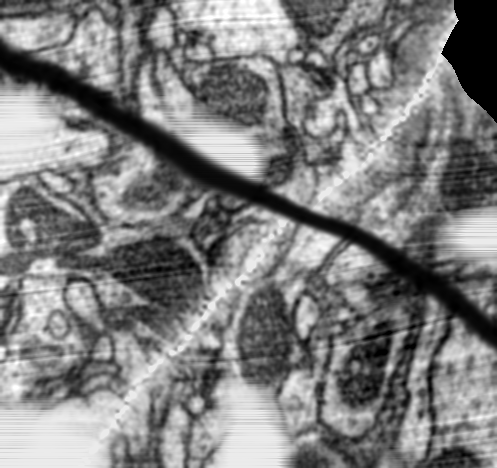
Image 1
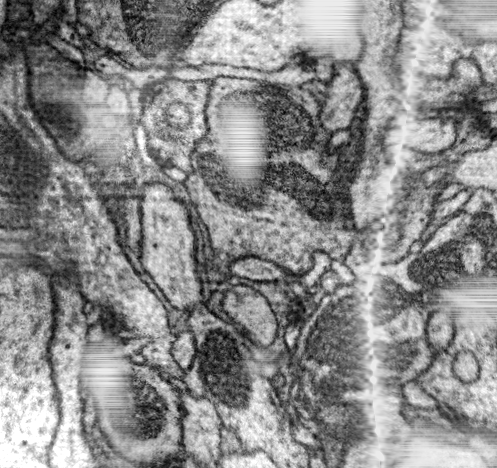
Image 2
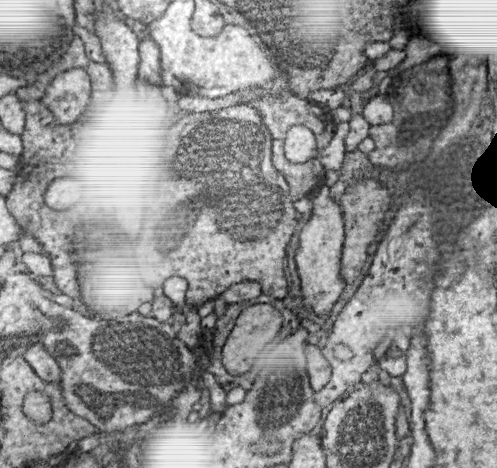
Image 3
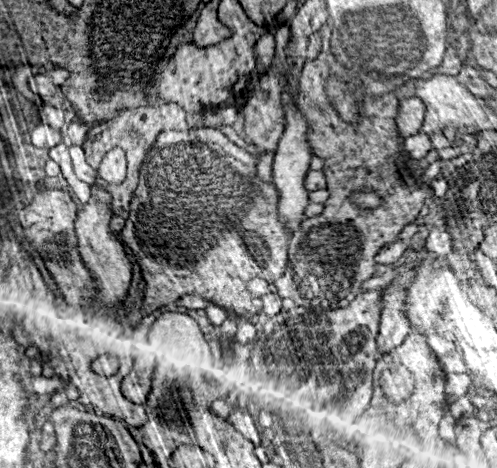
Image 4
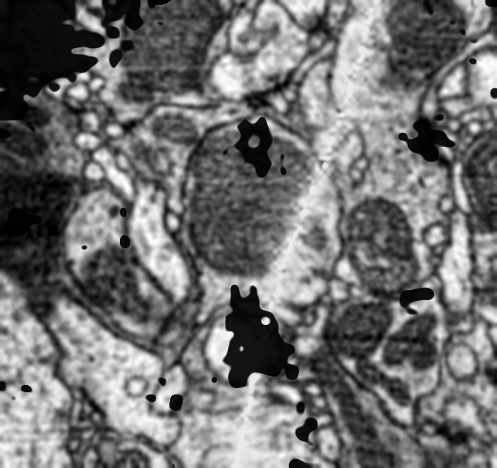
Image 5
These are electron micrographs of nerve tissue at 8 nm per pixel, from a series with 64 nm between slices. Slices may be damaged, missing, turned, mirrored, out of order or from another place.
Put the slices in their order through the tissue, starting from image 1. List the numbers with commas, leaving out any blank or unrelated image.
1, 2, 3, 4, 5

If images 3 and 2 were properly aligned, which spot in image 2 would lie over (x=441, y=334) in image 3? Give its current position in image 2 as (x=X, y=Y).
(x=46, y=318)

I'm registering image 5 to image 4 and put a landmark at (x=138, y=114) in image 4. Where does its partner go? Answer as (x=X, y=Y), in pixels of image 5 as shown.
(x=177, y=111)

